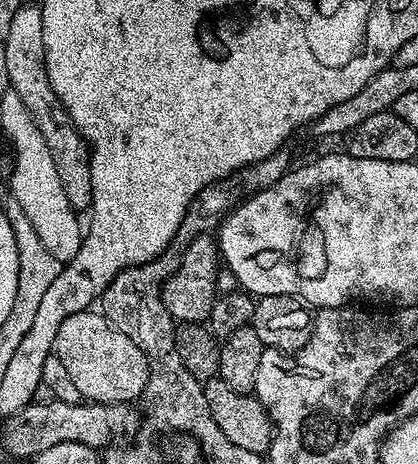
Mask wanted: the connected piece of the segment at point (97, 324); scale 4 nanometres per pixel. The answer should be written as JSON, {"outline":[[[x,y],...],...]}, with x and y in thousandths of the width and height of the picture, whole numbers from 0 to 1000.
{"outline":[[[227,668],[165,677],[156,694],[146,694],[146,711],[136,711],[127,763],[146,772],[146,789],[165,806],[175,832],[184,832],[191,856],[220,871],[301,871],[344,851],[361,791],[352,787],[352,765],[333,752],[328,737],[299,720],[289,720],[254,681]]]}

